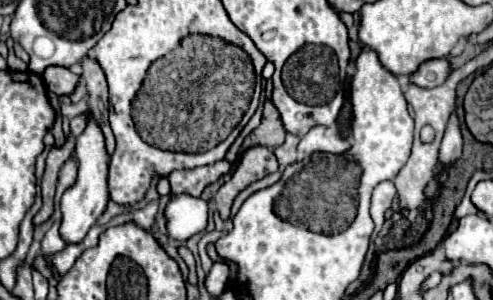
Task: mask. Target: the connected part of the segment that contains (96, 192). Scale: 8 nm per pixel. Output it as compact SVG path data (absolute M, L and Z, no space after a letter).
M94 120L88 122L86 130L76 140L76 158L78 158L78 180L62 196L62 224L60 236L66 244L78 244L84 240L88 230L96 224L100 214L106 210L108 202L108 154L104 148L104 136Z

